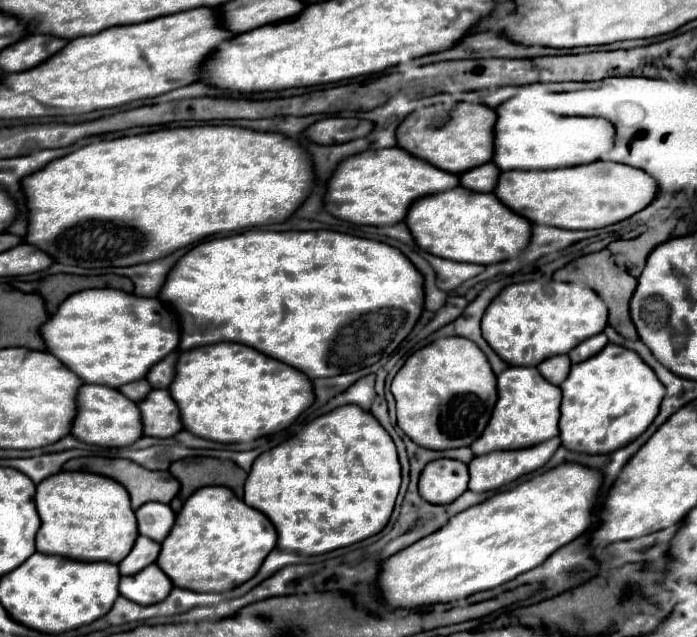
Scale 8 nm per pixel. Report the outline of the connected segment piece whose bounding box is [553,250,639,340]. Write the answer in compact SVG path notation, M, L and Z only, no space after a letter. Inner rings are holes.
M601 250L597 254L589 254L589 256L573 260L565 268L557 270L553 274L553 280L557 280L557 282L579 282L579 284L585 284L591 290L595 290L599 294L599 298L603 298L603 302L609 308L609 324L627 340L639 338L637 330L631 322L631 316L629 316L629 300L637 288L637 280L621 264L617 264L617 258L609 250Z

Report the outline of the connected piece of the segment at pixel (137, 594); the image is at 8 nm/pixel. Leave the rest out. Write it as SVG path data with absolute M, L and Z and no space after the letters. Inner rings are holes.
M157 564L147 566L147 570L141 570L135 576L121 578L119 582L119 594L141 606L163 602L163 598L167 598L171 590L171 580L159 570Z

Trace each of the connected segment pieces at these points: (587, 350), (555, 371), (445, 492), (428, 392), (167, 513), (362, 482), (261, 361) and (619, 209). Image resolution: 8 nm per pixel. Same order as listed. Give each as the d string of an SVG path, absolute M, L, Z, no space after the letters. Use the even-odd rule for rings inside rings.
M601 332L597 334L595 338L589 338L587 342L581 342L575 350L569 352L569 358L573 364L579 364L579 362L585 362L587 358L599 354L599 350L603 350L603 346L607 344L607 336Z
M567 356L547 358L547 362L541 362L541 364L537 366L537 370L541 372L541 376L543 376L547 382L555 384L555 386L559 386L559 384L567 378L569 368L571 368L571 362L569 362Z
M433 460L421 472L419 494L421 494L423 500L427 500L431 504L445 506L447 502L455 502L455 498L459 498L467 490L467 482L469 482L469 472L467 472L467 466L463 462L457 462L457 460Z
M459 336L439 338L411 354L393 378L397 424L415 444L429 450L471 446L491 418L497 402L495 384L495 374L475 342Z
M147 502L135 512L135 516L139 524L139 534L155 542L163 542L175 522L175 512L163 502Z
M349 404L319 416L295 438L263 452L253 462L253 468L247 476L243 500L255 510L261 510L273 522L279 550L317 556L357 544L381 532L395 508L399 484L401 466L391 436L369 412Z
M219 342L181 352L169 392L181 410L185 430L223 444L253 442L285 430L315 400L307 374L299 374L293 366L237 342Z
M593 162L559 170L501 172L495 196L533 224L561 224L565 230L595 230L617 224L647 208L657 194L655 178L617 162Z

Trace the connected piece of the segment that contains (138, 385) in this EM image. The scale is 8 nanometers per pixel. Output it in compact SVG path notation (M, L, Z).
M139 380L139 382L129 382L127 386L119 388L127 398L131 398L133 402L141 402L149 392L151 392L151 384L147 380Z

